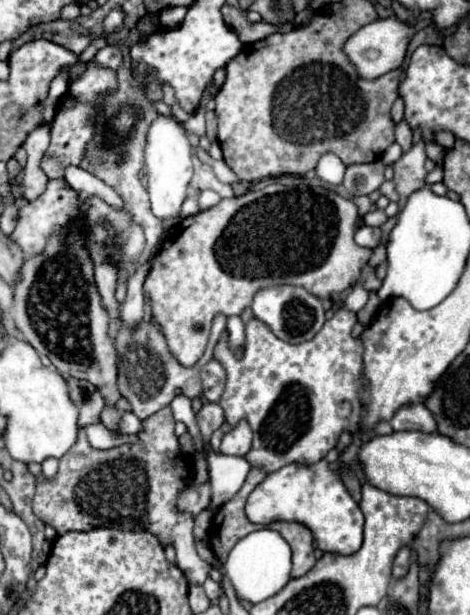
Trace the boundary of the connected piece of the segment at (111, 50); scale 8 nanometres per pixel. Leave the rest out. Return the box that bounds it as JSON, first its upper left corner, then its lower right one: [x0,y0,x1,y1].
[95,45,123,69]

